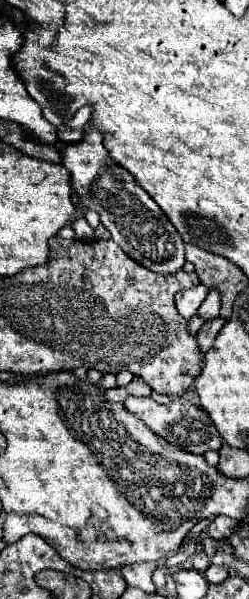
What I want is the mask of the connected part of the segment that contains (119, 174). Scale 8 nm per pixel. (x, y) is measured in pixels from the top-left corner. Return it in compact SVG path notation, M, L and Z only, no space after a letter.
M89 127L85 139L71 143L61 151L63 165L71 171L71 185L87 209L99 213L101 223L109 229L111 239L139 265L153 273L175 273L185 265L183 239L167 215L137 185L129 171L119 167L103 147L103 135Z

